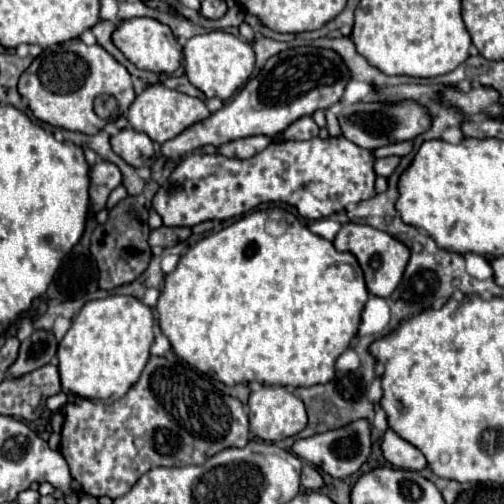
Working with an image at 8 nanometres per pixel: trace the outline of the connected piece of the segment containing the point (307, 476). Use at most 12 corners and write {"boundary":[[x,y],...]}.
{"boundary":[[304,463],[300,483],[304,489],[320,489],[322,477]]}

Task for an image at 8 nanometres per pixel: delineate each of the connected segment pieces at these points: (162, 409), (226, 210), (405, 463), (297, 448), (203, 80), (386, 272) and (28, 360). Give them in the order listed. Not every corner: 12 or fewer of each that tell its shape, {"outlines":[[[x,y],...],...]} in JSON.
{"outlines":[[[150,357],[112,405],[66,403],[86,495],[248,443],[238,399]],[[344,137],[252,159],[194,151],[152,207],[168,227],[286,203],[322,219],[374,193]],[[386,429],[380,449],[394,467],[420,471],[424,455]],[[370,425],[298,439],[296,457],[332,477],[362,467],[372,447]],[[226,31],[188,39],[186,77],[230,99],[254,69],[252,47]],[[342,225],[338,251],[352,253],[376,297],[402,279],[408,247],[380,229]],[[34,331],[20,343],[12,377],[52,361],[58,341],[52,331]]]}

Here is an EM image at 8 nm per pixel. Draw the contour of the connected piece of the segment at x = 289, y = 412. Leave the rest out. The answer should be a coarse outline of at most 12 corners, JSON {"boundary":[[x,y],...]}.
{"boundary":[[264,385],[250,395],[252,435],[272,443],[308,423],[302,399]]}

